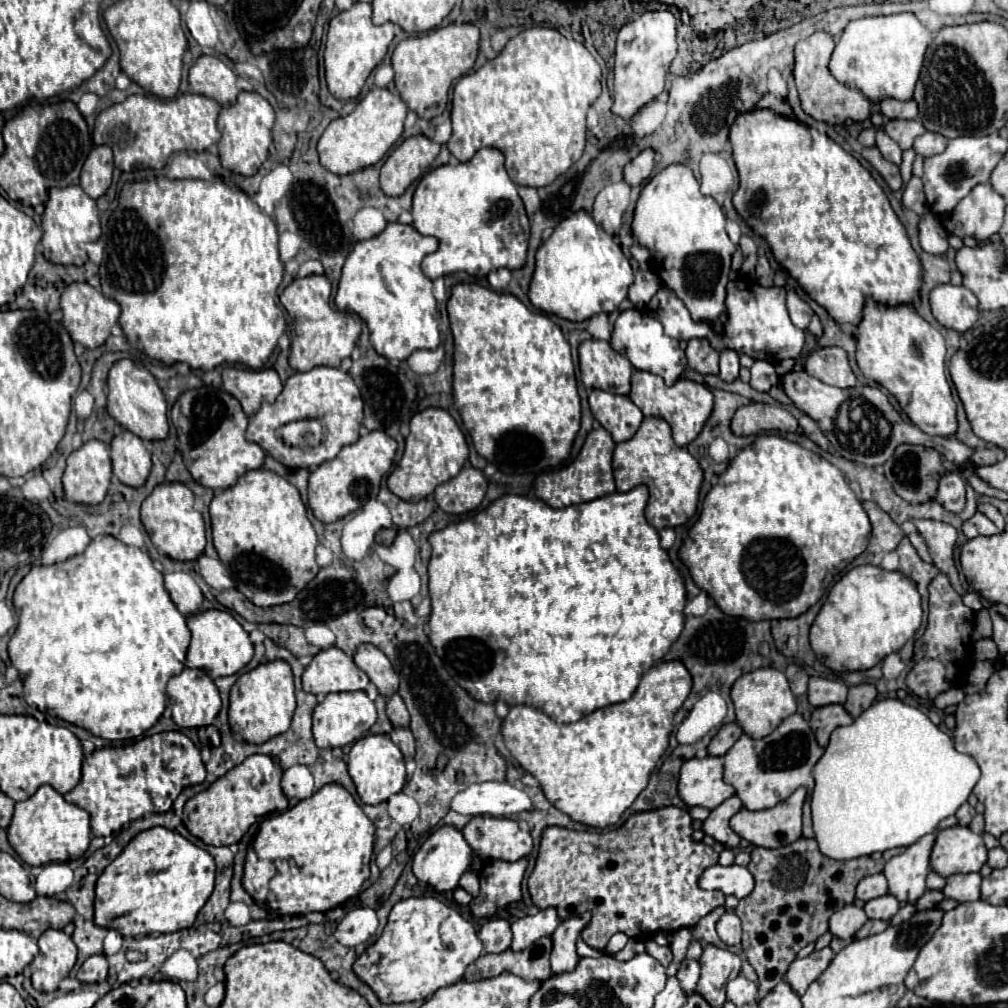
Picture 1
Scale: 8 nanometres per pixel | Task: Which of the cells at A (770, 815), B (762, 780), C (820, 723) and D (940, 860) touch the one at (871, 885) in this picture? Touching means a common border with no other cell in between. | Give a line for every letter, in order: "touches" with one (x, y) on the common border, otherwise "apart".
A: apart
B: apart
C: apart
D: apart

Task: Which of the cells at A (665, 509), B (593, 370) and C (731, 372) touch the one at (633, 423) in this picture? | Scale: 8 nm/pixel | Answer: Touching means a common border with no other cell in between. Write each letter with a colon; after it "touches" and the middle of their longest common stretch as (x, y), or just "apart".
A: touches (633, 434)
B: touches (609, 391)
C: apart

